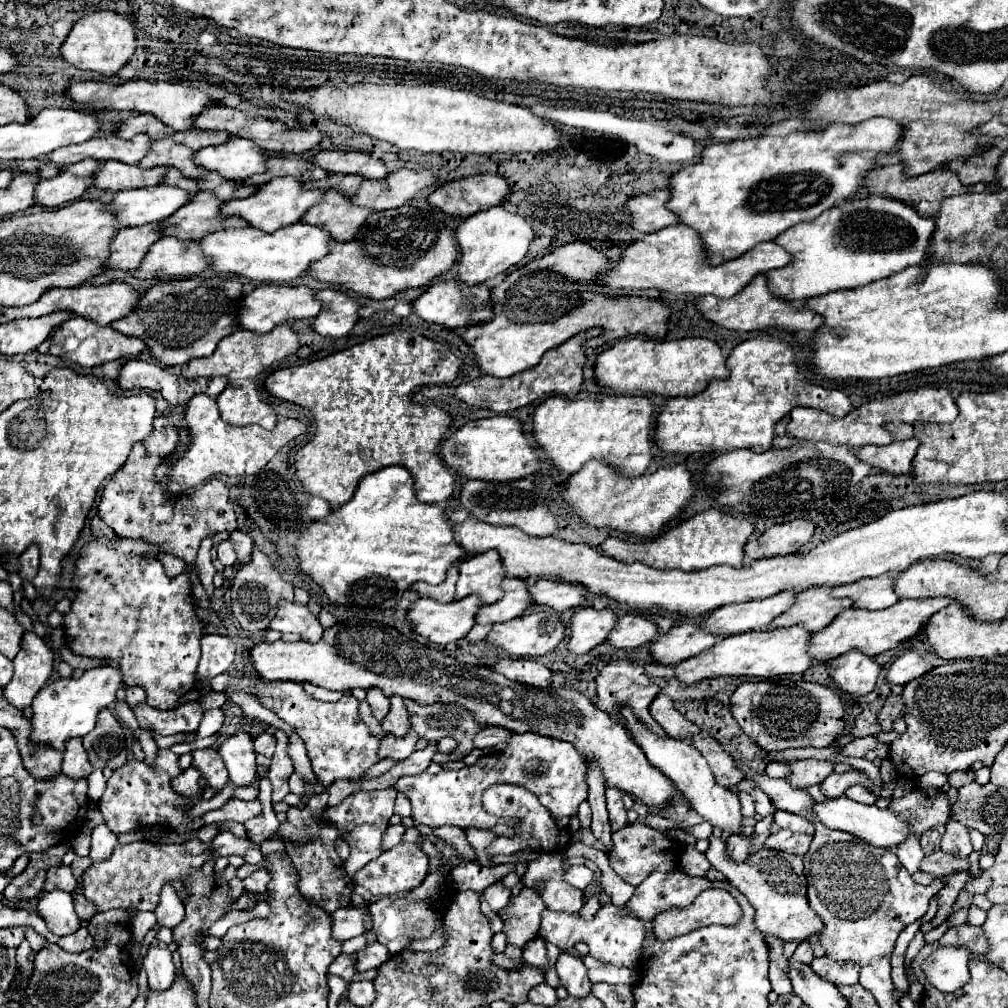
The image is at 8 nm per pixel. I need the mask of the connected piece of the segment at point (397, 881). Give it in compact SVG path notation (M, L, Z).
M399 844L391 850L385 850L379 858L371 860L371 864L367 864L363 870L359 870L353 878L355 884L367 888L373 896L395 896L401 894L405 890L417 888L423 878L427 876L429 870L429 856L425 852L421 852L421 848L417 844Z

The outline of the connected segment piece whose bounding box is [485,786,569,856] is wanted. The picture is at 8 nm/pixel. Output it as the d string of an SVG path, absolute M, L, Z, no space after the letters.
M519 786L519 796L515 796L515 816L521 818L521 826L517 828L519 836L505 838L497 836L487 848L485 854L515 854L527 846L537 848L539 852L555 852L567 846L569 836L567 830L559 830L547 808L543 808L531 792Z

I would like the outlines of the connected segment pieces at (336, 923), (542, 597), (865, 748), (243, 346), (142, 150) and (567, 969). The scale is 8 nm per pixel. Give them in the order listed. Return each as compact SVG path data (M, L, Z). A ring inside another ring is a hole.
M347 906L347 908L339 908L331 914L333 920L333 936L337 940L349 940L353 936L365 934L365 916L367 912L363 908L357 906Z
M539 578L531 586L531 594L537 604L549 606L557 612L579 608L585 602L589 602L585 586L575 584L575 582L565 582L561 578Z
M865 736L865 738L855 738L855 740L849 742L847 746L843 746L839 752L845 754L845 756L859 756L859 758L863 758L869 750L875 750L875 748L877 748L875 738Z
M279 324L275 326L275 330L267 332L267 334L255 334L251 330L235 330L231 336L223 338L217 346L217 350L207 356L207 358L199 358L199 360L191 360L185 368L183 368L183 378L203 378L203 376L227 376L229 378L229 386L225 388L223 394L217 396L217 404L219 404L219 412L221 418L229 424L235 426L247 426L247 424L259 424L265 430L271 430L277 422L277 414L273 410L271 404L263 402L259 396L259 388L257 388L257 376L274 363L287 358L289 354L295 354L299 348L299 336L297 332L289 326L289 324Z
M137 134L131 140L123 140L119 136L107 136L107 138L91 138L83 144L75 144L71 148L59 148L47 156L51 162L65 166L65 164L75 164L85 158L93 158L99 162L107 160L121 160L127 164L139 164L143 156L151 150L153 140L149 136Z
M561 952L557 958L557 974L561 984L567 988L571 996L583 998L591 992L591 982L587 978L587 968L579 956L573 956L569 952Z

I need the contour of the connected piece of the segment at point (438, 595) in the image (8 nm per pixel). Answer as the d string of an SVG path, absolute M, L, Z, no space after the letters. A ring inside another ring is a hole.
M453 566L447 572L447 580L443 584L431 586L431 584L425 584L425 582L417 582L413 586L413 590L417 590L421 596L437 600L437 602L451 602L451 600L455 600L455 582L457 582L457 578L459 578L459 568Z

